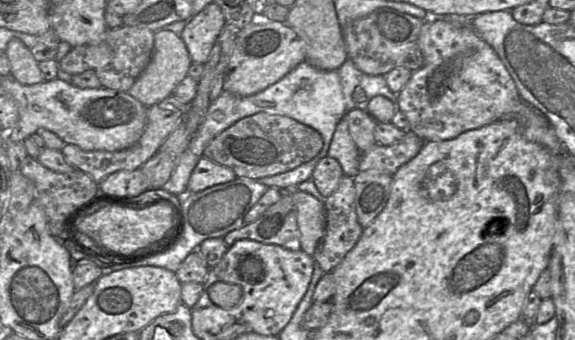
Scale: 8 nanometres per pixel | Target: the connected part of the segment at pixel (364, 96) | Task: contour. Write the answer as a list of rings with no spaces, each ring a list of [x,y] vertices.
[[[350,58],[338,69],[347,111],[361,109],[368,111],[369,101],[377,95],[387,97],[393,103],[397,94],[387,85],[384,75],[368,75],[360,71]]]

